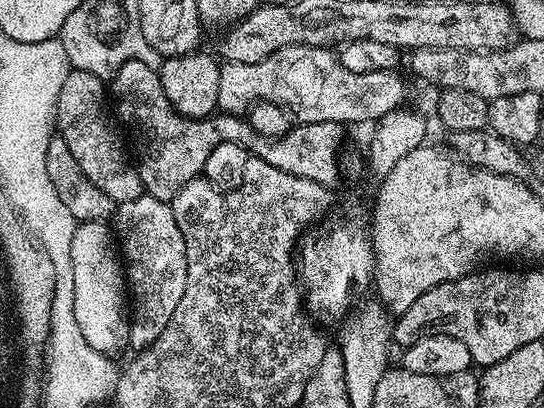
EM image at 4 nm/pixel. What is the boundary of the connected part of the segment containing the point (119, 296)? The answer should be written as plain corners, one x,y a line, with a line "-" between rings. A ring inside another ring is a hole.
106,222
79,223
69,249
73,265
73,313
85,341
108,357
129,344
129,288
125,282
125,267
117,254
113,231

